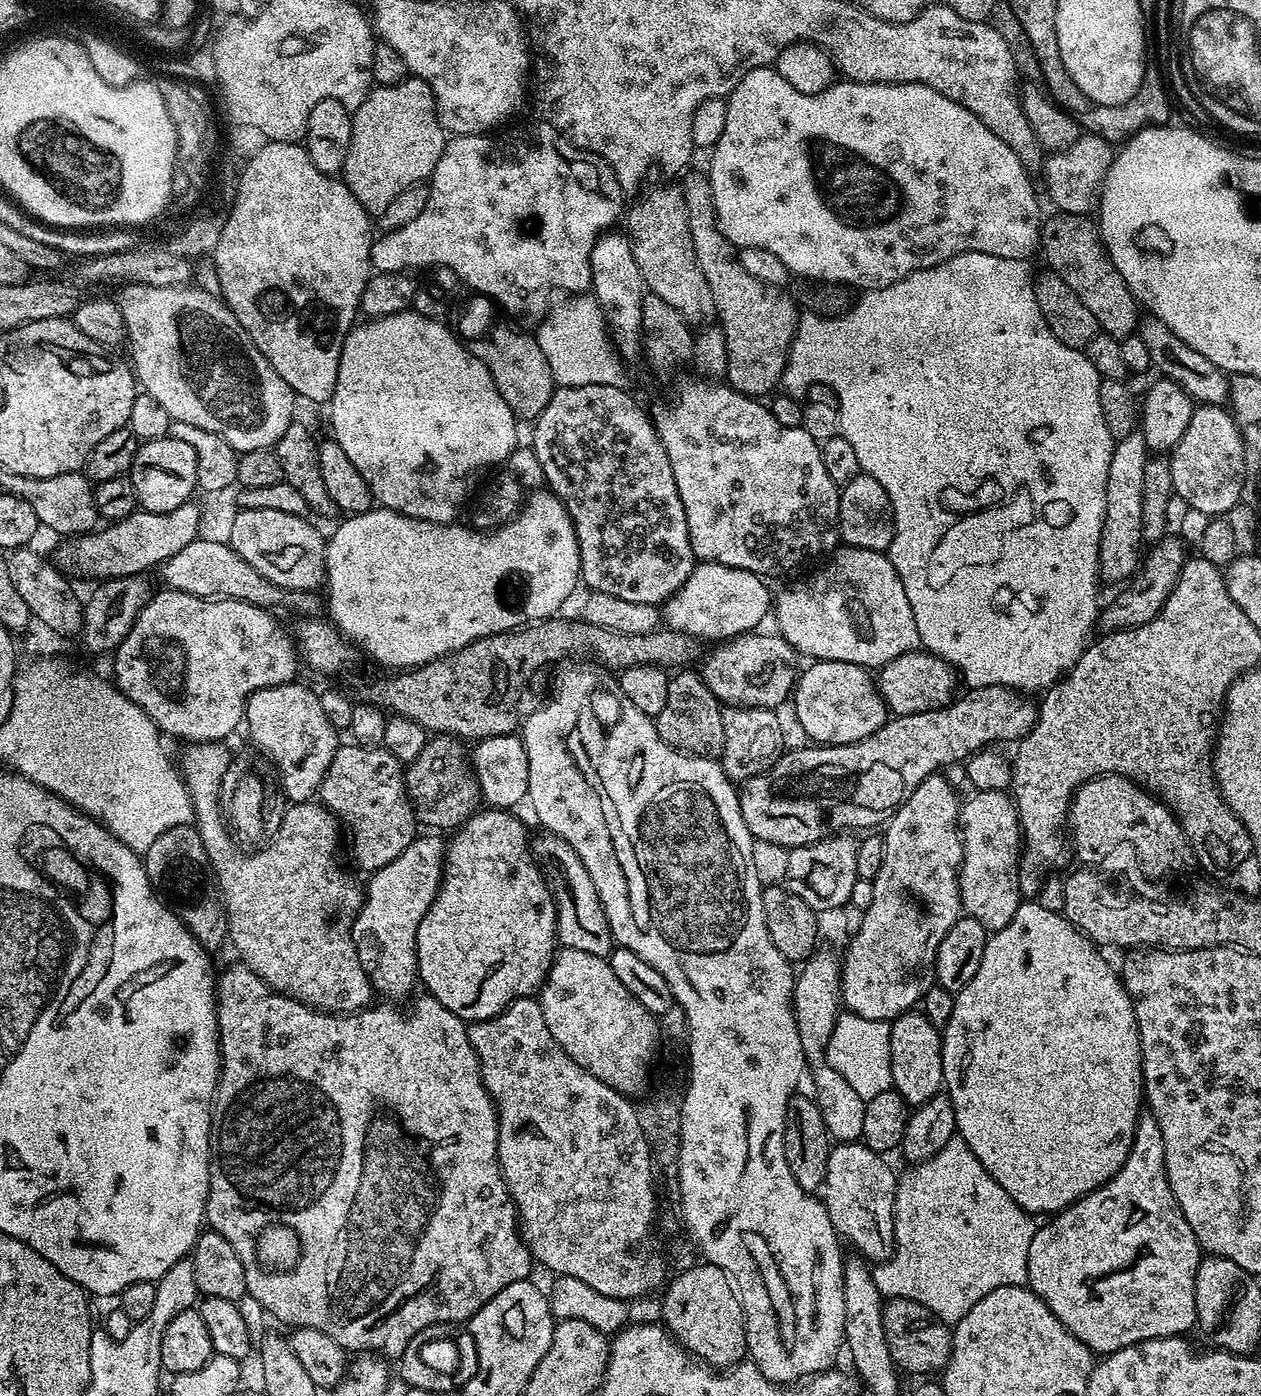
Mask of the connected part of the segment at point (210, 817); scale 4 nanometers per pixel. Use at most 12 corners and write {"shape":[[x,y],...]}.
{"shape":[[230,750],[178,771],[228,910],[269,988],[355,1014],[374,985],[352,941],[362,892],[337,817],[296,802],[261,852],[220,813]]}

